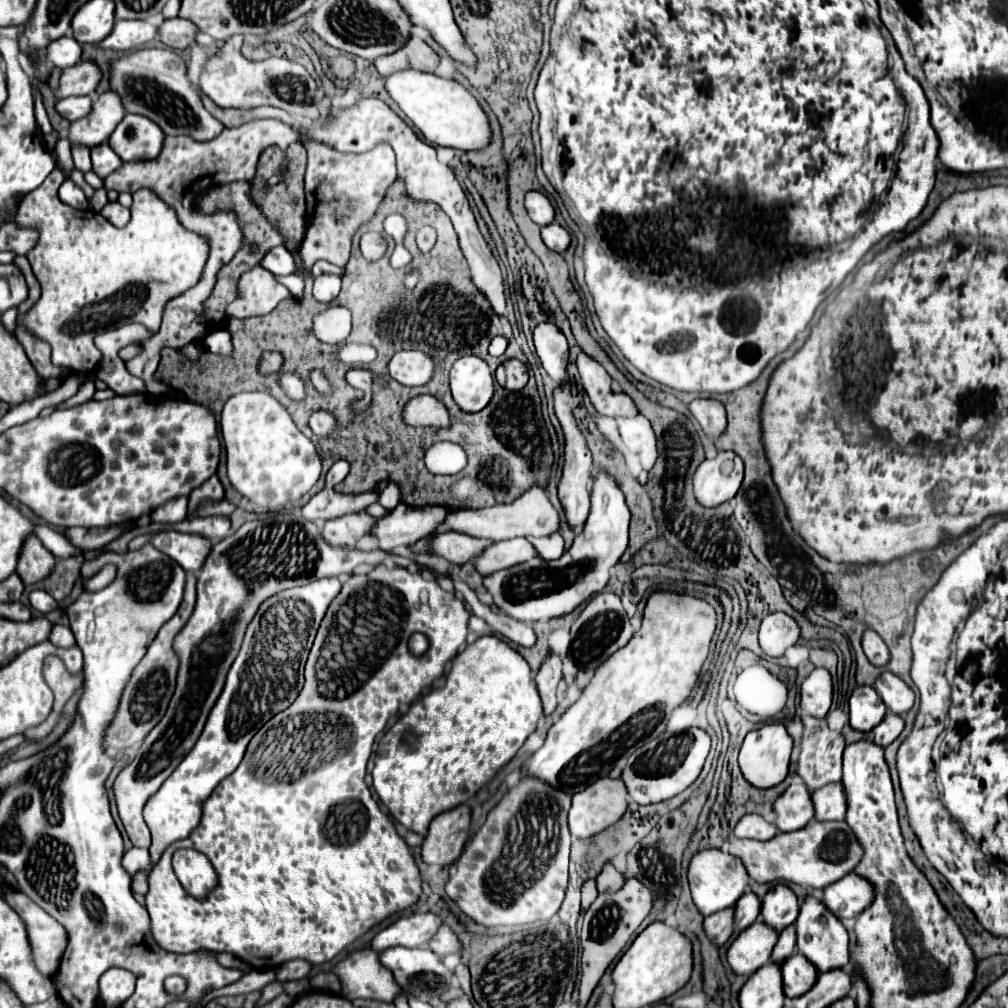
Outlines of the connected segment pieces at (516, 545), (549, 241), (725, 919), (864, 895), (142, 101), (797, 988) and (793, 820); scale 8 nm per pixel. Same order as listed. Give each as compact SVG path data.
M512 538L512 540L492 542L490 548L484 548L484 552L476 556L476 560L472 560L472 564L476 566L476 572L488 574L488 572L496 572L502 568L510 568L514 564L526 562L534 556L538 554L526 538Z
M552 222L552 224L548 224L548 226L542 228L542 240L544 240L544 244L550 250L562 254L568 248L568 244L570 244L570 234L560 224Z
M726 908L704 920L704 932L714 946L722 946L732 936L732 912L734 908Z
M854 872L846 874L840 882L830 884L824 888L822 904L840 920L856 918L862 908L868 906L872 900L872 886L868 880L860 880Z
M144 48L114 58L110 62L108 84L110 90L120 96L126 112L142 114L154 120L166 136L188 136L188 124L194 124L194 140L212 140L224 130L224 124L220 124L220 120L210 116L204 108L200 92L192 88L186 72L186 60L178 52L168 48Z
M794 954L782 962L782 982L784 994L788 998L802 996L816 982L816 968L812 968L812 964L804 960L802 954Z
M790 784L786 792L774 802L776 828L780 832L792 832L804 828L814 818L812 798L804 784Z

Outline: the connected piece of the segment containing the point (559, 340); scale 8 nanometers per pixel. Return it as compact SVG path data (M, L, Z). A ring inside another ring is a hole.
M542 322L534 330L534 346L536 354L542 362L542 368L554 380L556 386L568 384L568 342L564 334L550 322Z

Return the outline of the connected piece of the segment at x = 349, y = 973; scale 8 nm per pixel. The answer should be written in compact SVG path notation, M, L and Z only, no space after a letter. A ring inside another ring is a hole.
M366 948L360 952L350 954L348 958L340 960L330 972L340 978L344 998L372 998L382 1002L392 1002L400 988L396 986L392 972L380 966L378 952Z

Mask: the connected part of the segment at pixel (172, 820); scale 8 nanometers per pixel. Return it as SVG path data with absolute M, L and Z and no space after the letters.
M322 578L306 586L278 592L260 604L256 616L246 628L242 648L228 672L226 686L208 716L204 732L180 766L144 806L144 820L152 832L152 866L172 842L188 838L200 824L202 804L214 788L238 768L248 742L260 726L286 710L298 698L304 686L304 664L316 630L340 588L342 584L338 578Z

